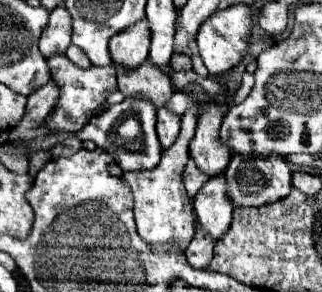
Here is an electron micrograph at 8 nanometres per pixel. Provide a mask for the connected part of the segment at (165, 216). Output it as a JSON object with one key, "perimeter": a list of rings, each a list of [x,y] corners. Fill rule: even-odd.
{"perimeter":[[[190,108],[182,116],[182,130],[178,140],[162,152],[160,164],[154,170],[124,174],[124,180],[130,184],[134,194],[134,216],[138,224],[138,234],[146,244],[152,244],[152,246],[174,244],[180,252],[186,252],[186,246],[194,238],[194,232],[196,232],[194,208],[182,184],[182,170],[188,162],[188,144],[194,138],[194,132],[196,132],[196,108]]]}

